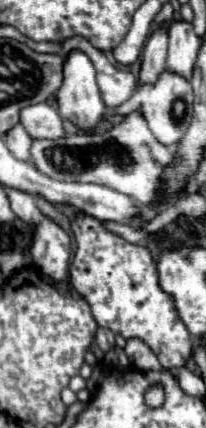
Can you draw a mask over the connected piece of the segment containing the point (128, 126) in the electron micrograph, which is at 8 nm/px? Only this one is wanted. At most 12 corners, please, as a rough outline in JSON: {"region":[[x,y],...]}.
{"region":[[140,110],[110,132],[34,140],[56,180],[154,204],[174,148]]}

